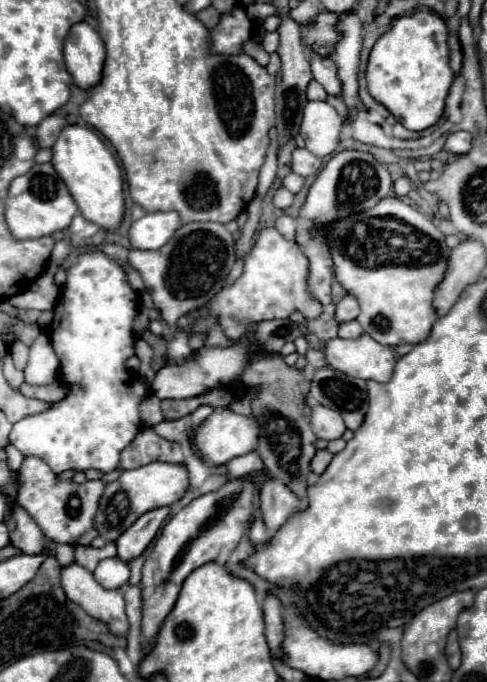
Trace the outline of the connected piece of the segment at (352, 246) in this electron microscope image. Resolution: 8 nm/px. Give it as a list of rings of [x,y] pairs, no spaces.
[[[386,197],[372,211],[356,213],[344,221],[336,221],[328,233],[328,243],[334,255],[334,275],[346,291],[356,295],[360,303],[358,323],[368,335],[372,335],[372,339],[390,347],[400,343],[416,345],[428,339],[430,329],[438,319],[436,309],[432,307],[434,291],[444,279],[450,257],[444,235],[428,217],[398,197]]]

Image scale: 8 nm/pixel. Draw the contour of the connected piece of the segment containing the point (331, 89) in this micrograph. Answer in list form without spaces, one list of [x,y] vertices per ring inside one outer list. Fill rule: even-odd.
[[[310,53],[310,65],[312,65],[312,77],[326,89],[326,93],[340,97],[340,79],[336,75],[336,63],[330,55],[316,55]]]

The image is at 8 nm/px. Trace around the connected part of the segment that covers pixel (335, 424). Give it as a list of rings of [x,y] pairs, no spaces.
[[[314,405],[312,411],[310,411],[310,425],[312,425],[312,431],[318,439],[324,439],[324,441],[334,441],[334,439],[340,439],[346,431],[346,425],[342,421],[342,417],[328,409],[328,407],[322,407],[322,405]]]

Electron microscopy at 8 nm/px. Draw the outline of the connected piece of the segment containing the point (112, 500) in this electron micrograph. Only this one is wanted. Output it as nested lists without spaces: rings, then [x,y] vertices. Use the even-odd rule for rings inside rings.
[[[154,461],[144,467],[124,471],[118,481],[106,485],[104,495],[100,499],[100,509],[94,519],[94,527],[108,541],[116,541],[120,537],[120,533],[124,533],[146,511],[180,501],[188,489],[188,485],[190,485],[188,469],[186,469],[186,465],[180,465],[180,463]]]

